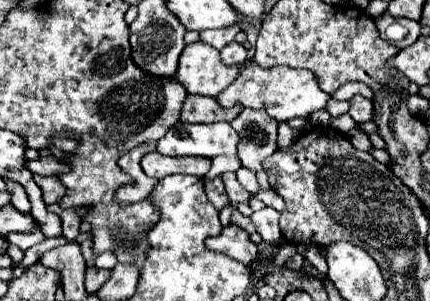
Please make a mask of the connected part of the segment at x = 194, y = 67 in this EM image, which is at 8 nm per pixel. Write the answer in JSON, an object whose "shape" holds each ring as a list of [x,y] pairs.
{"shape":[[[204,42],[188,44],[180,56],[176,80],[190,92],[200,96],[218,96],[238,72],[248,66],[248,60],[236,66],[226,66],[220,52]]]}

